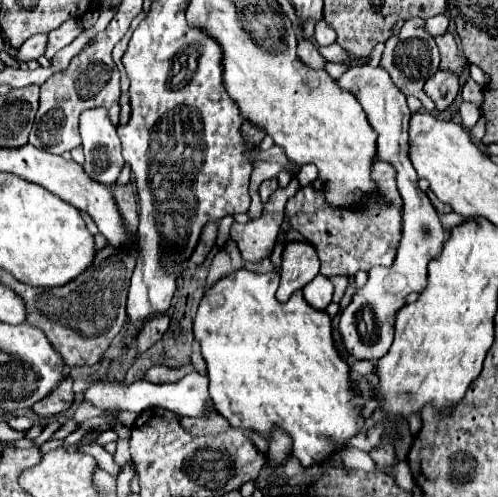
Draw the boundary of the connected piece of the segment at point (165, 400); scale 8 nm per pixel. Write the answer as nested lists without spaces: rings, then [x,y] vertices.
[[[188,373],[176,383],[164,383],[156,385],[150,381],[136,381],[130,387],[120,387],[120,385],[94,385],[84,393],[86,401],[92,401],[96,407],[110,411],[132,411],[132,413],[142,413],[146,407],[164,407],[168,411],[178,413],[180,417],[198,417],[206,413],[206,401],[208,401],[208,375],[202,373]]]

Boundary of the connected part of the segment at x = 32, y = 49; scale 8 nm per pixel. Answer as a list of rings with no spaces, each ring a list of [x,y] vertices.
[[[32,35],[20,49],[18,49],[18,57],[20,61],[30,61],[30,59],[38,59],[44,55],[48,45],[48,35]]]

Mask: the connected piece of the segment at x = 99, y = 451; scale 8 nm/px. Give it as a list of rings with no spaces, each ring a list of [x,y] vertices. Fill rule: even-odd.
[[[94,443],[94,445],[86,445],[86,447],[82,447],[82,451],[88,453],[88,455],[92,455],[92,457],[98,461],[100,469],[108,471],[112,477],[118,475],[120,467],[116,465],[116,461],[112,461],[112,455],[110,455],[102,445],[98,445],[98,443]]]

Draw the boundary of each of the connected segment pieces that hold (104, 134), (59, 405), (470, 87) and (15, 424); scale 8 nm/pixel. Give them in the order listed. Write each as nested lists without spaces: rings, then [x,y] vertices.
[[[106,107],[82,113],[80,137],[86,155],[84,171],[100,183],[112,185],[124,167],[124,159],[116,125],[110,121]]]
[[[66,377],[56,391],[52,391],[52,395],[48,395],[46,399],[38,401],[38,405],[32,407],[32,411],[40,417],[56,417],[60,413],[66,413],[74,403],[74,391],[72,391],[72,379]]]
[[[468,79],[466,85],[462,87],[462,99],[472,101],[472,103],[476,103],[480,107],[482,105],[482,87],[474,79]]]
[[[10,414],[6,417],[6,423],[12,429],[16,429],[16,431],[26,431],[26,429],[30,429],[33,425],[33,421],[26,416],[14,416]]]

